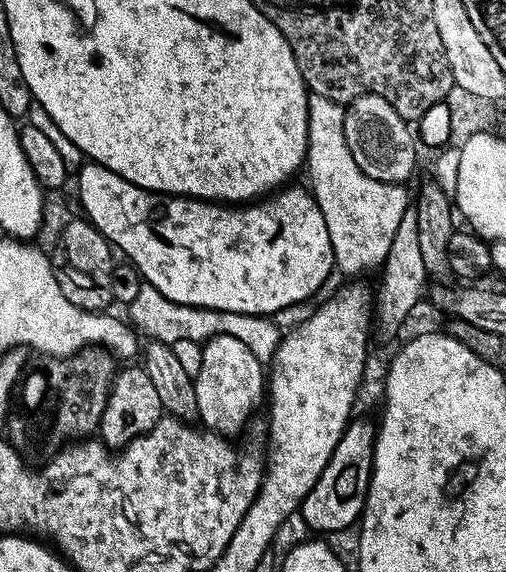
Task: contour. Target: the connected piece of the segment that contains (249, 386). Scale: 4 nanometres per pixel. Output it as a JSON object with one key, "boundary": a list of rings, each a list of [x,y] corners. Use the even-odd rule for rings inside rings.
{"boundary":[[[217,335],[209,338],[201,347],[202,359],[198,362],[198,374],[193,375],[196,388],[198,418],[205,429],[223,436],[234,433],[246,422],[250,409],[264,394],[264,364],[234,336]]]}

